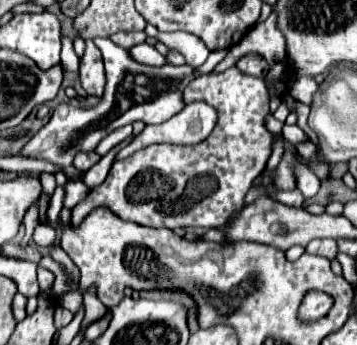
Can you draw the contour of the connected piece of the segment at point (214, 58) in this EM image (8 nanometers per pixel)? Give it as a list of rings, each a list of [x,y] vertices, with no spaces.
[[[211,52],[211,54],[209,54],[209,58],[207,58],[207,62],[199,68],[199,72],[201,72],[201,74],[211,72],[211,70],[213,70],[213,68],[215,68],[215,66],[217,66],[217,64],[227,56],[227,54],[229,54],[229,52]]]

